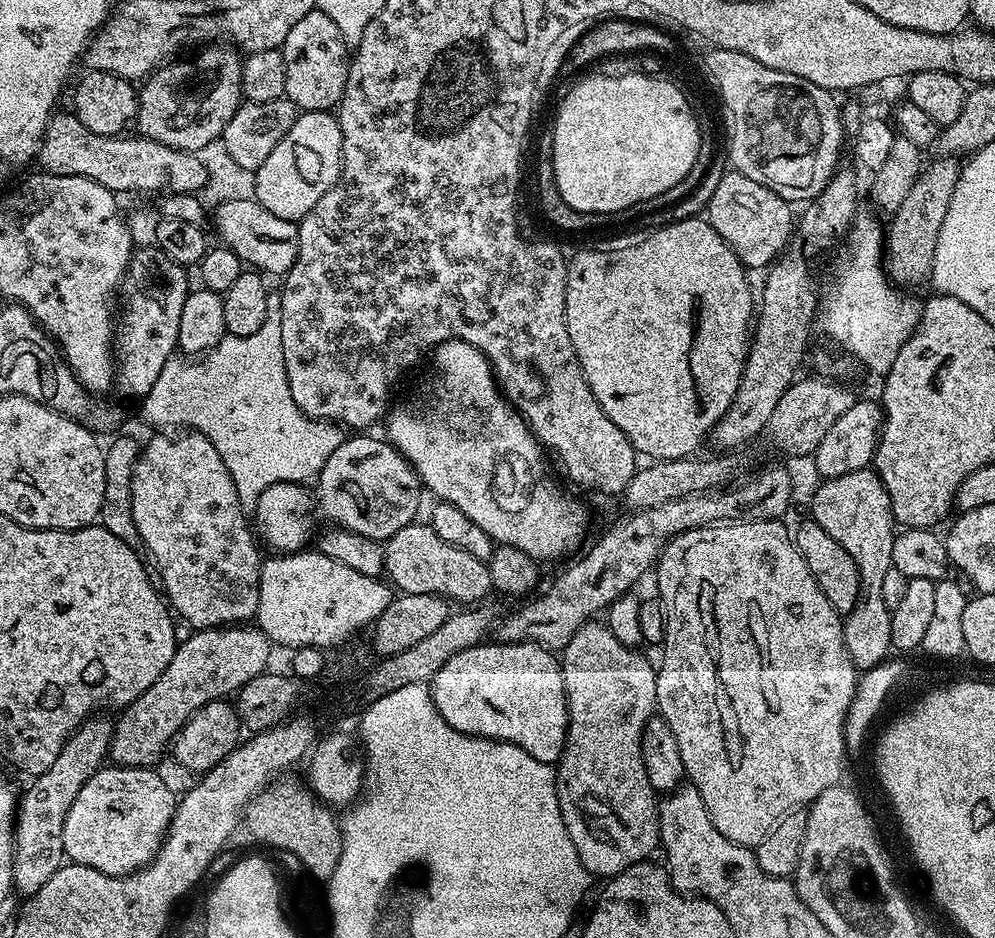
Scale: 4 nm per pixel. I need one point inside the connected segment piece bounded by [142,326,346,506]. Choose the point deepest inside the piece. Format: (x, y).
(239, 399)

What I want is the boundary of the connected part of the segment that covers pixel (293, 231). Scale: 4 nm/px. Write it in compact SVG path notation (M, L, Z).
M257 200L222 202L214 209L216 215L216 232L221 236L223 247L232 249L245 265L267 274L269 277L283 277L294 266L298 258L300 230L295 220L278 218L270 214L266 206Z

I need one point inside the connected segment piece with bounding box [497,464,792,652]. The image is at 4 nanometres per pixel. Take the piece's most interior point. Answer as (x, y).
(631, 546)

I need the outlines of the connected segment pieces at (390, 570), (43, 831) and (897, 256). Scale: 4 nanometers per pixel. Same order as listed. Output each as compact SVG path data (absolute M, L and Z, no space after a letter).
M420 523L402 526L398 534L386 541L383 575L406 596L434 594L452 602L457 600L460 606L476 606L487 601L484 599L494 592L487 563L474 558L474 554L466 554L466 550L458 550L458 546L450 546L450 542L442 542L431 523Z
M92 716L84 720L63 744L54 765L35 777L19 797L16 811L13 889L21 891L23 897L27 898L37 893L63 865L65 854L62 829L65 826L66 814L69 813L78 791L99 768L103 767L111 751L114 726L110 720L102 717Z
M944 154L932 165L921 171L920 177L910 186L902 206L891 213L892 225L887 225L882 263L889 281L904 290L916 290L919 284L929 283L932 267L936 261L938 234L946 222L946 210L950 210L950 198L958 186L961 161L955 155Z

